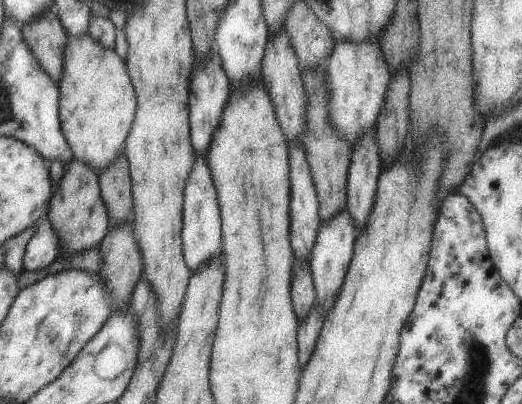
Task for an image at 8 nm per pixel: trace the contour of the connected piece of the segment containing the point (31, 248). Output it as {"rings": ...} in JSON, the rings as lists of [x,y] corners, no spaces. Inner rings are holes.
{"rings":[[[44,218],[37,224],[36,230],[25,245],[22,270],[34,272],[42,270],[60,256],[58,236],[50,226],[50,220]]]}

